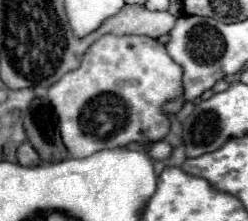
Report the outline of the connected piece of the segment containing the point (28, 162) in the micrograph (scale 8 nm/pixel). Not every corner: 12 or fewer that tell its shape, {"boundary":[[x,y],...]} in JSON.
{"boundary":[[31,143],[17,149],[17,159],[25,167],[39,165],[39,155]]}

